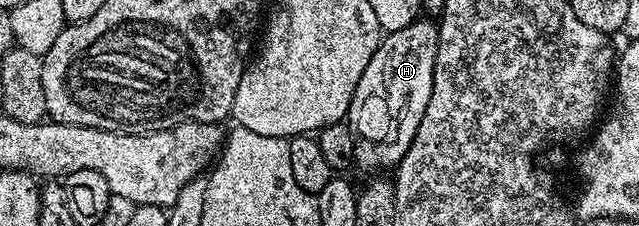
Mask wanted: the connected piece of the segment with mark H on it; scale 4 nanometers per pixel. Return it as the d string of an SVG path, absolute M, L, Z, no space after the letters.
M422 18L416 23L407 23L404 27L397 28L392 35L384 34L379 40L378 49L373 53L373 61L365 65L365 73L361 73L361 81L357 81L346 122L351 124L351 129L355 132L355 162L360 168L363 166L365 170L371 171L367 173L382 172L379 171L382 167L398 167L417 133L417 125L421 125L421 117L425 117L425 105L429 105L429 93L433 93L433 69L439 48L439 29L430 18Z

